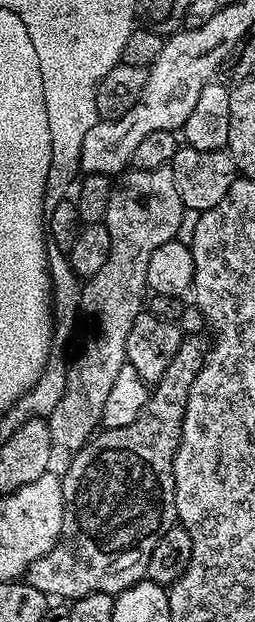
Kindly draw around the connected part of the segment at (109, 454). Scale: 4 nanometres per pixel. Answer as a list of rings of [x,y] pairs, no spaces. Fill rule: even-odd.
[[[188,337],[185,341],[183,338],[183,340],[177,344],[176,348],[172,350],[170,363],[166,367],[164,374],[160,376],[159,381],[155,382],[154,388],[151,390],[148,398],[148,402],[142,407],[138,419],[134,419],[134,423],[126,423],[126,427],[118,427],[117,429],[105,428],[103,431],[97,432],[87,445],[83,445],[81,449],[75,450],[73,457],[76,458],[69,463],[68,470],[66,470],[65,473],[62,473],[61,487],[64,510],[62,511],[61,535],[52,550],[46,552],[41,558],[38,558],[36,562],[27,568],[26,581],[31,588],[38,590],[40,593],[43,593],[52,599],[75,599],[77,597],[85,597],[91,593],[111,593],[115,595],[121,593],[126,587],[130,587],[134,583],[138,583],[147,578],[148,564],[150,563],[150,551],[154,551],[158,539],[162,539],[162,535],[166,535],[166,531],[170,531],[170,527],[177,524],[178,521],[176,515],[174,459],[176,458],[176,449],[180,446],[182,423],[184,422],[184,409],[188,406],[188,392],[194,383],[194,379],[198,375],[198,371],[204,366],[205,356],[205,342],[203,345],[196,337]]]

